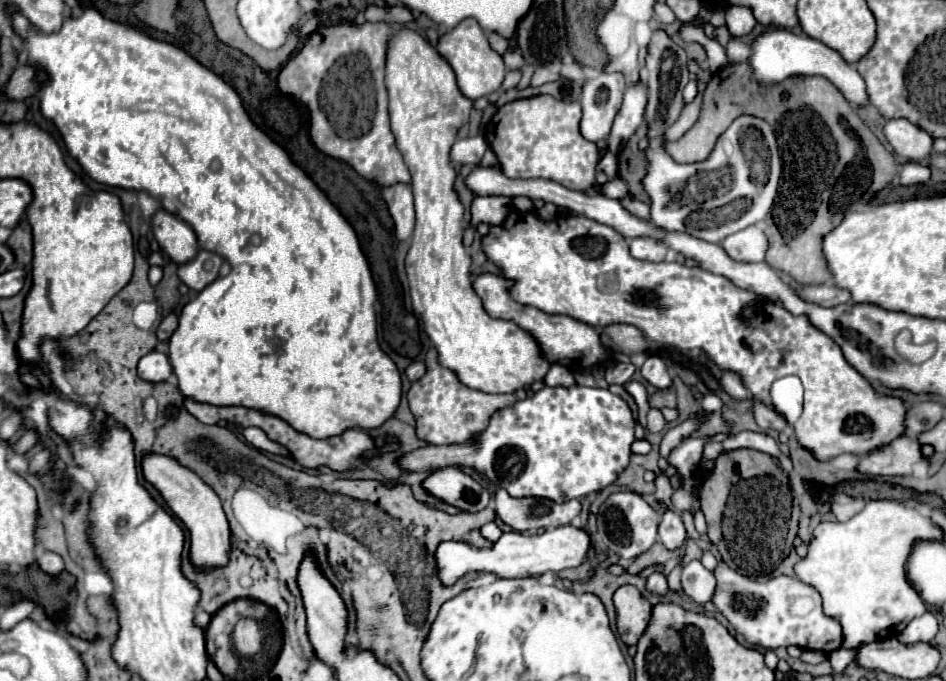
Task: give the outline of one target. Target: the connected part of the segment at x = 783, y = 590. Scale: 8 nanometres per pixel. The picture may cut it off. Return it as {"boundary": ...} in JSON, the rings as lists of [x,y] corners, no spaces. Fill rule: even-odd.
{"boundary":[[[717,564],[713,574],[717,588],[711,602],[729,620],[733,630],[749,644],[771,650],[779,646],[799,646],[803,650],[817,648],[821,652],[833,652],[835,636],[843,636],[841,624],[835,618],[823,614],[819,592],[793,576],[777,576],[767,582],[757,582],[737,574],[725,564]]]}

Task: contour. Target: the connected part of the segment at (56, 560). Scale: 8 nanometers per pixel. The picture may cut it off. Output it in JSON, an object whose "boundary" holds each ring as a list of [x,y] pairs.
{"boundary":[[[45,552],[37,562],[39,562],[41,570],[45,570],[45,572],[47,572],[47,574],[51,574],[51,576],[55,576],[55,574],[63,572],[63,568],[65,568],[63,558],[61,558],[59,554],[55,554],[55,552]]]}

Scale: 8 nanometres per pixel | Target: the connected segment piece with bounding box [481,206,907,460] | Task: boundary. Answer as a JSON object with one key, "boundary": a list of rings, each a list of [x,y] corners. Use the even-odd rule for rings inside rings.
{"boundary":[[[511,206],[501,224],[489,226],[489,234],[481,238],[481,248],[485,256],[501,268],[503,276],[513,282],[509,292],[517,302],[539,308],[547,314],[567,314],[595,328],[605,328],[609,324],[633,324],[650,343],[675,346],[687,352],[699,348],[719,370],[739,374],[745,388],[765,406],[771,404],[771,380],[797,374],[805,390],[805,410],[795,422],[795,432],[799,442],[819,460],[831,460],[845,452],[857,456],[869,454],[905,432],[903,418],[907,408],[903,402],[891,396],[877,396],[871,384],[845,360],[841,348],[827,334],[817,330],[807,316],[793,316],[773,300],[761,304],[761,296],[737,288],[725,276],[709,274],[699,266],[689,268],[677,262],[653,264],[637,260],[629,254],[625,238],[621,238],[615,230],[609,230],[605,224],[577,214],[559,214],[551,220],[541,220],[535,212],[523,212],[515,206]],[[747,306],[755,306],[749,320],[743,318],[743,308]]]}

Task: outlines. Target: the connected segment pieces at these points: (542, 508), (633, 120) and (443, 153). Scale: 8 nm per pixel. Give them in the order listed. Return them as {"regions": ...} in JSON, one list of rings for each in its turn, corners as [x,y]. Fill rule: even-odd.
{"regions":[[[[499,490],[493,500],[497,516],[517,532],[565,526],[581,514],[579,500],[557,504],[545,498],[513,498],[505,490]]],[[[639,80],[635,84],[627,84],[623,106],[617,112],[617,118],[613,122],[613,130],[609,134],[609,152],[619,154],[621,148],[627,144],[627,140],[633,136],[633,132],[641,126],[647,106],[647,88],[645,82]]],[[[401,28],[387,42],[387,62],[385,62],[385,86],[389,92],[389,116],[391,130],[397,140],[397,148],[403,154],[403,160],[413,178],[413,198],[417,224],[411,240],[411,248],[407,254],[407,278],[411,288],[411,300],[415,304],[415,312],[421,316],[427,336],[431,338],[439,364],[455,372],[461,384],[471,390],[489,392],[489,394],[507,394],[521,390],[525,384],[529,386],[535,380],[543,380],[549,362],[541,356],[537,342],[533,336],[521,330],[515,322],[495,320],[491,318],[481,298],[477,298],[469,274],[471,274],[471,258],[463,246],[463,206],[453,190],[455,170],[449,160],[449,150],[457,140],[457,130],[469,120],[469,112],[473,108],[473,100],[465,98],[455,82],[455,72],[447,64],[447,60],[415,30]]]]}

